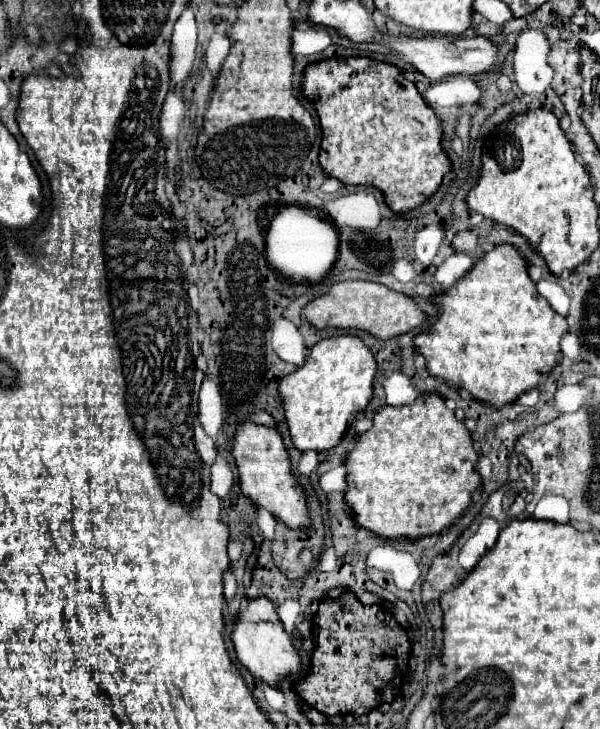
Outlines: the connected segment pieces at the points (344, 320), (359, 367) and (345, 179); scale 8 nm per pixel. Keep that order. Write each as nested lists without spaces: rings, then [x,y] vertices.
[[[347,280],[335,284],[325,296],[319,296],[313,302],[309,302],[303,308],[303,316],[315,328],[325,328],[325,326],[357,328],[357,330],[367,330],[381,340],[397,338],[409,330],[421,328],[423,322],[427,320],[427,314],[411,296],[389,290],[383,284],[363,282],[363,280]]]
[[[345,334],[319,340],[305,364],[293,374],[287,374],[279,384],[285,418],[295,448],[301,452],[323,452],[335,448],[349,430],[355,414],[361,414],[373,400],[375,374],[375,356],[359,336]]]
[[[331,58],[309,64],[303,80],[305,96],[315,104],[321,120],[323,142],[319,162],[323,170],[345,186],[369,184],[385,194],[393,212],[409,212],[427,202],[441,186],[443,176],[451,172],[451,158],[443,144],[443,126],[423,94],[405,74],[387,62],[371,58]]]

